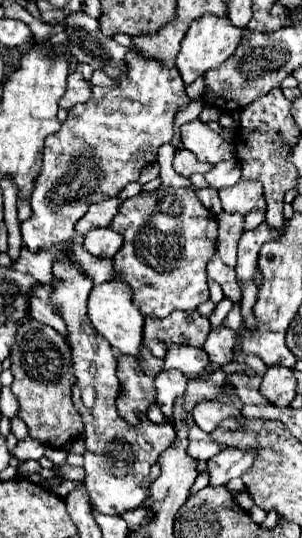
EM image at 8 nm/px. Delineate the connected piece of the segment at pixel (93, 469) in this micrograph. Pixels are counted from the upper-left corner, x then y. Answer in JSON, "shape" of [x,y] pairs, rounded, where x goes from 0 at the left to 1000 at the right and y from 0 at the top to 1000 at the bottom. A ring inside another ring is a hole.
{"shape":[[[192,487],[179,491],[179,513],[192,524],[179,528],[172,561],[199,587],[219,595],[225,606],[225,643],[238,651],[245,673],[245,699],[252,714],[238,721],[238,747],[252,762],[272,770],[285,803],[285,848],[278,848],[278,903],[298,922],[298,941],[331,955],[397,963],[424,948],[450,948],[490,926],[497,903],[497,866],[523,855],[530,840],[550,836],[576,814],[576,792],[556,788],[510,788],[490,777],[470,777],[464,792],[430,796],[384,766],[384,740],[397,732],[397,710],[384,695],[384,662],[371,643],[311,613],[285,561],[305,539],[305,520],[272,509],[272,502],[238,487]]]}

